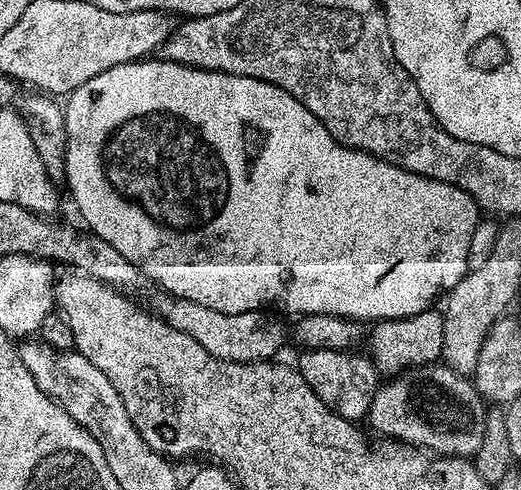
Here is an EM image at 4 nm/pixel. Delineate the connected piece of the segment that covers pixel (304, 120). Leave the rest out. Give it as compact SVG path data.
M146 57L135 63L115 65L91 77L91 81L83 81L83 85L64 100L63 106L67 125L64 182L69 183L73 203L85 218L84 226L103 237L107 245L115 245L127 261L134 263L156 286L158 283L162 292L207 305L207 309L219 309L219 313L262 309L287 311L293 305L297 317L334 315L358 321L384 321L406 319L430 310L436 304L433 302L437 295L444 296L452 291L471 270L469 250L479 222L479 208L466 191L425 175L416 175L368 155L366 151L356 151L337 142L311 109L295 101L291 93L267 81L222 71L200 71L182 63L168 63L160 57Z

